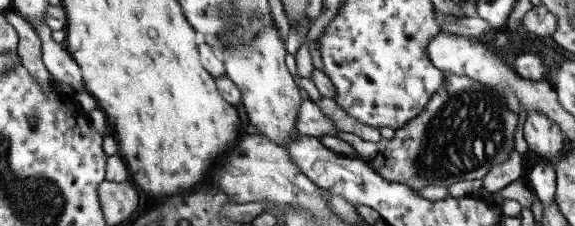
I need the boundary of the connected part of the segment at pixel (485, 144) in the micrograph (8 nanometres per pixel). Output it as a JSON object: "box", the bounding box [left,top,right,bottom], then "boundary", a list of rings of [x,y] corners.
{"box":[337,73,519,193],"boundary":[[[450,73],[443,86],[427,102],[423,113],[411,118],[407,125],[395,130],[393,139],[381,138],[379,142],[369,142],[351,132],[339,131],[337,137],[348,142],[359,153],[359,158],[375,168],[387,181],[400,182],[409,185],[416,193],[424,186],[446,186],[466,181],[479,180],[487,172],[509,160],[511,152],[515,152],[515,130],[519,126],[519,113],[513,112],[507,106],[507,97],[501,96],[501,91],[483,85],[475,79],[463,74]]]}

